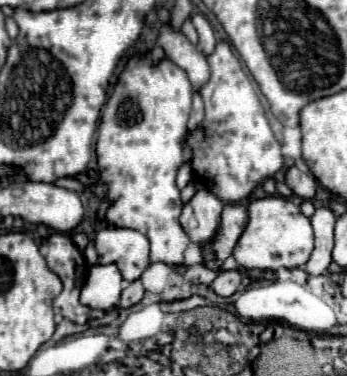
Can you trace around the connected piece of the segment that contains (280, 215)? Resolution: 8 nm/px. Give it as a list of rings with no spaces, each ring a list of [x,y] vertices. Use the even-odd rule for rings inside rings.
[[[267,196],[251,200],[247,206],[249,224],[235,246],[235,260],[239,268],[257,270],[279,270],[279,268],[301,268],[307,264],[313,252],[313,230],[311,220],[303,216],[297,204],[283,196]]]

